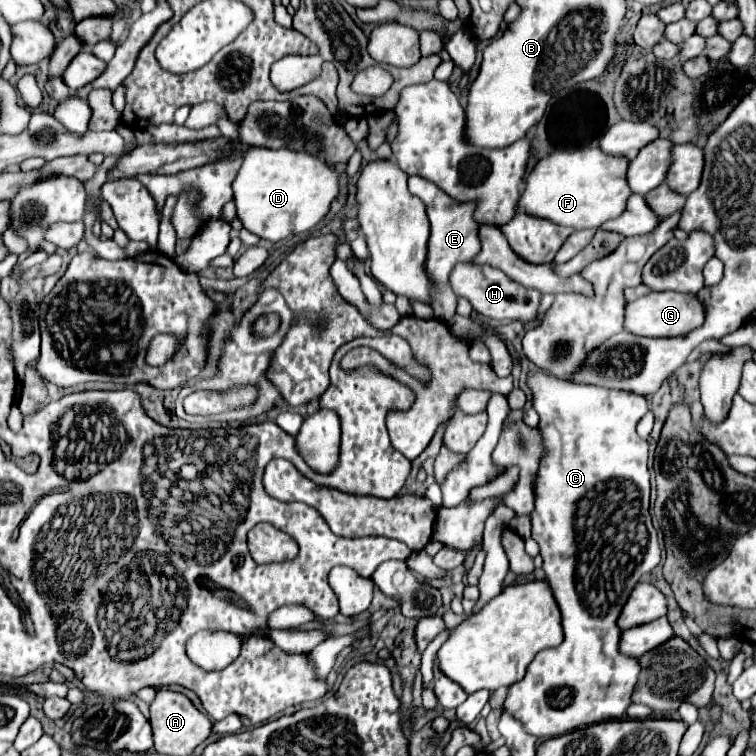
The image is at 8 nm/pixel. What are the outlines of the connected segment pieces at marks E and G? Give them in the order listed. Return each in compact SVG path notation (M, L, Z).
M410 176L408 188L414 196L418 196L426 204L426 212L428 212L430 226L432 226L432 232L428 238L428 254L426 254L426 274L430 276L430 280L434 280L434 292L432 292L430 306L434 310L434 318L448 322L456 314L456 304L458 304L458 296L454 296L454 292L450 288L450 280L448 280L450 272L452 272L454 264L470 262L480 252L478 224L472 218L474 204L472 202L466 202L466 204L454 202L436 184L432 184L430 180L424 180L420 176Z
M650 292L624 308L624 330L646 338L672 338L684 336L704 322L704 308L696 296L680 292Z

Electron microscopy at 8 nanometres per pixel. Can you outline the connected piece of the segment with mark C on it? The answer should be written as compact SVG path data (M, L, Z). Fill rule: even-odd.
M528 372L526 384L532 392L532 408L538 412L540 422L538 422L538 430L542 434L542 446L544 446L544 456L540 460L540 468L538 468L538 476L534 482L534 492L536 492L536 504L534 510L530 514L532 518L532 538L538 542L540 546L540 556L544 558L544 572L546 572L546 580L554 592L554 598L558 602L558 608L562 612L562 630L564 630L564 640L560 646L556 648L546 648L542 652L538 652L538 656L534 658L534 662L530 662L526 676L510 686L508 698L506 698L506 712L510 712L514 718L518 718L528 734L534 734L538 738L554 738L554 736L562 736L568 734L572 730L596 724L596 722L604 722L604 720L618 720L624 718L626 708L630 706L630 696L632 690L636 686L638 674L640 674L640 664L636 658L624 656L618 652L618 642L620 642L620 628L616 626L616 620L622 612L622 604L626 602L626 598L630 596L632 588L638 584L638 580L652 572L658 562L660 562L660 546L658 546L658 538L656 538L656 530L652 526L650 514L648 514L648 498L650 498L650 474L648 474L648 442L642 440L636 434L636 424L638 420L648 412L648 404L646 398L636 394L636 392L618 392L618 390L610 390L610 388L602 388L602 386L592 386L592 384L578 384L578 382L566 382L566 380L558 380L550 374L544 372Z

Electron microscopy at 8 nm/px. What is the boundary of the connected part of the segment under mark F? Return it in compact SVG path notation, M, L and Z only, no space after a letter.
M598 146L556 150L540 158L526 176L518 210L574 230L598 228L606 220L620 216L626 208L626 200L632 194L626 182L626 170L628 160L624 156L606 156Z

